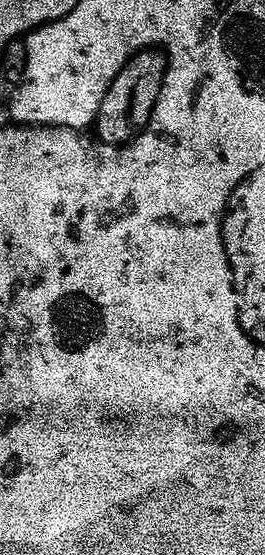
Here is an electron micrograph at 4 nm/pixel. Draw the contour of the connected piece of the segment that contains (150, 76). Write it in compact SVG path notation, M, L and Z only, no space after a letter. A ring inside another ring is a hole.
M156 47L141 49L126 63L126 67L106 91L106 99L102 99L100 114L96 116L94 133L103 144L122 147L146 128L152 119L152 112L160 104L169 64L169 58Z

